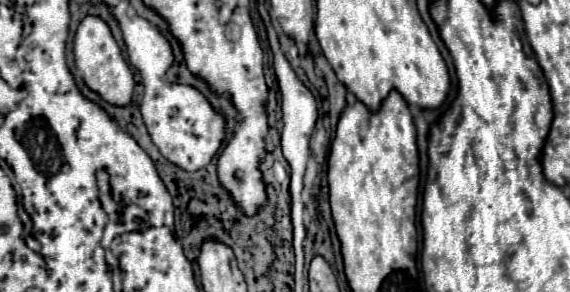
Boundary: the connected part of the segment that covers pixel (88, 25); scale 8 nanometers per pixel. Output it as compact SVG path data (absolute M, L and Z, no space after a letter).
M86 16L74 36L74 58L76 66L82 72L86 86L98 92L106 102L116 106L126 106L132 100L134 92L134 76L108 28L108 24L100 16Z

